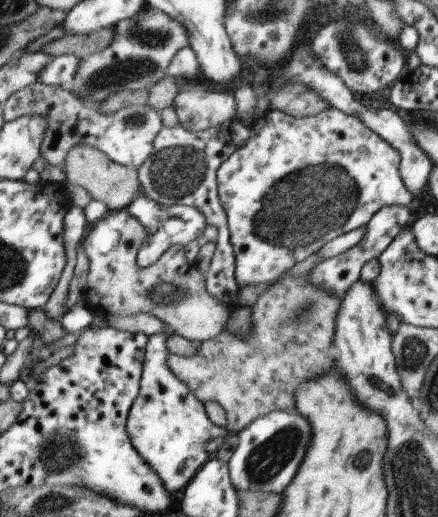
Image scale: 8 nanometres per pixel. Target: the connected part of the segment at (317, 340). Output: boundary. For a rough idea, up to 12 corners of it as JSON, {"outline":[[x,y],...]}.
{"outline":[[284,277],[248,337],[218,334],[166,365],[228,432],[294,411],[322,377],[342,300]]}

